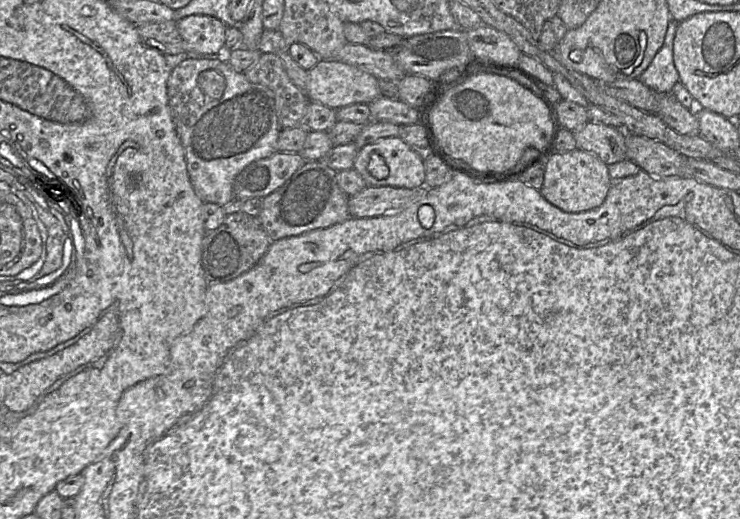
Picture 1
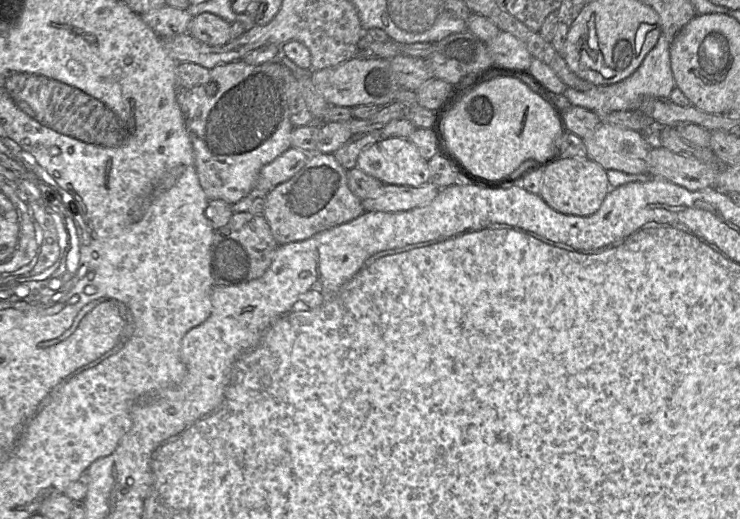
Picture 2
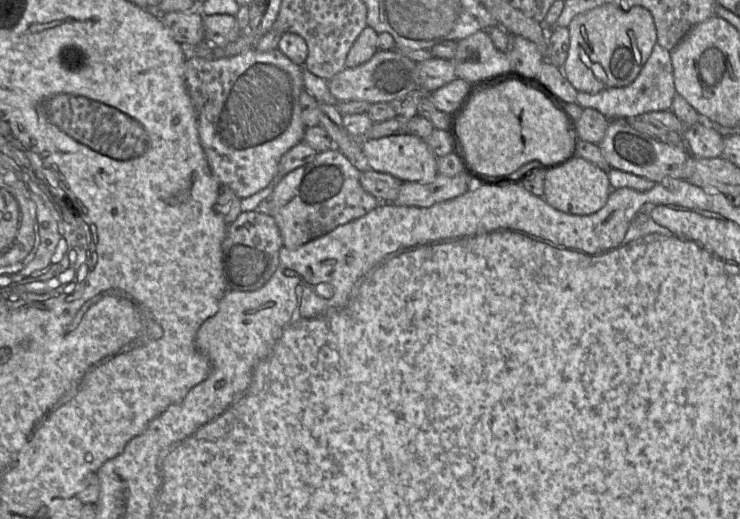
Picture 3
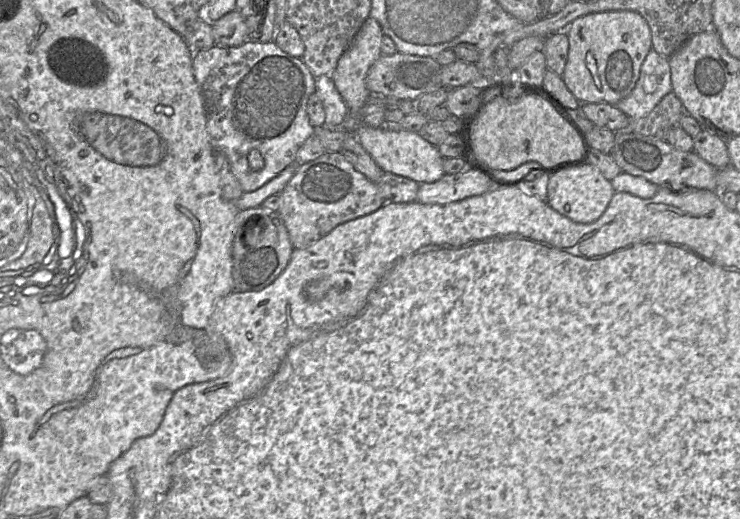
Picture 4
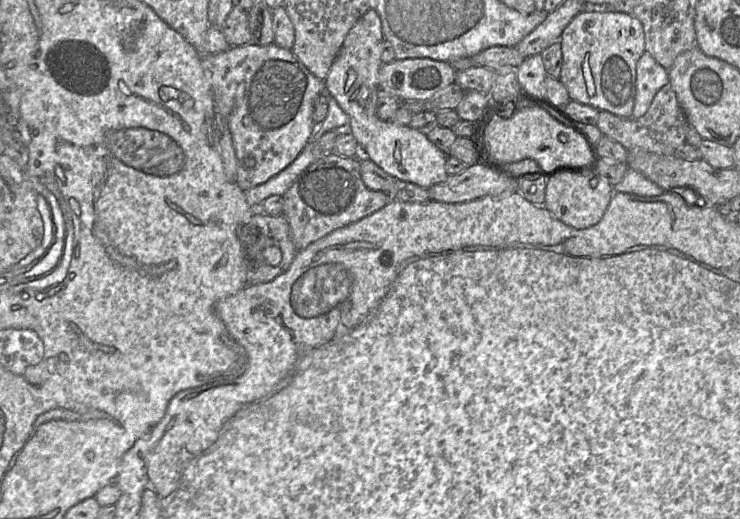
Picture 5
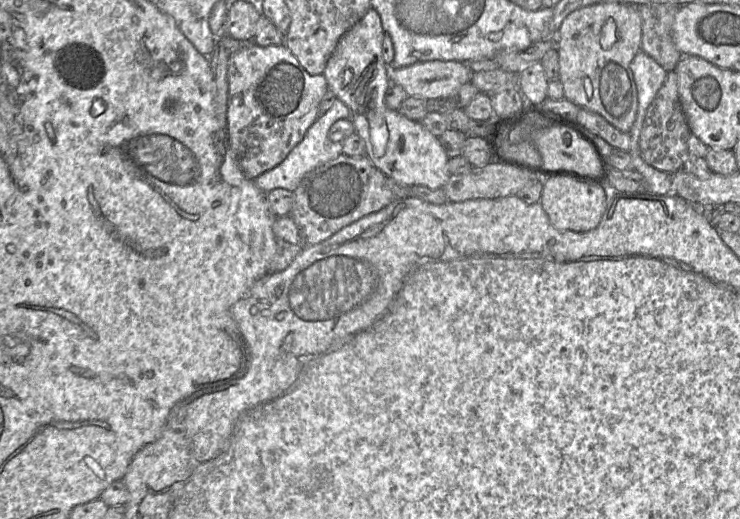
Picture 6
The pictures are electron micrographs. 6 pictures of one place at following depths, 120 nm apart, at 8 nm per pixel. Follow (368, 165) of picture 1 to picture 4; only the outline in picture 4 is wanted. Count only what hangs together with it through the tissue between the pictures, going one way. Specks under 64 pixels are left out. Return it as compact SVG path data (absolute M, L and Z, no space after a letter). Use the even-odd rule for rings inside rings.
M359 125L355 130L355 136L383 172L401 175L419 184L435 182L445 174L444 158L438 148L417 132Z

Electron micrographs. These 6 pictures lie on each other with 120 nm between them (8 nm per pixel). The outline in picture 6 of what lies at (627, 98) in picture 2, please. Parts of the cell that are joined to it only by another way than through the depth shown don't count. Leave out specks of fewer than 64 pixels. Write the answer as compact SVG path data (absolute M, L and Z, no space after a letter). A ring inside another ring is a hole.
M641 50L635 55L633 60L630 63L630 68L633 73L633 77L637 87L638 94L638 110L635 122L628 134L630 135L630 150L629 154L638 156L645 164L645 161L641 158L640 149L639 149L639 139L640 133L643 126L644 118L647 112L647 109L651 102L654 100L656 94L664 83L668 72L665 71L653 58L647 55Z

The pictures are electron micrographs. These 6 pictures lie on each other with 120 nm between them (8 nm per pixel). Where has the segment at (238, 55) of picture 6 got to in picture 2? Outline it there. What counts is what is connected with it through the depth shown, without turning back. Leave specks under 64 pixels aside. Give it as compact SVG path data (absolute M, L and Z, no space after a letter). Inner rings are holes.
M280 59L261 65L238 60L212 69L195 63L178 63L176 99L192 143L198 179L208 200L224 200L230 205L237 203L254 191L261 168L292 147L291 133L295 127L290 120ZM210 81L214 81L218 87L215 95L209 95L206 91Z

